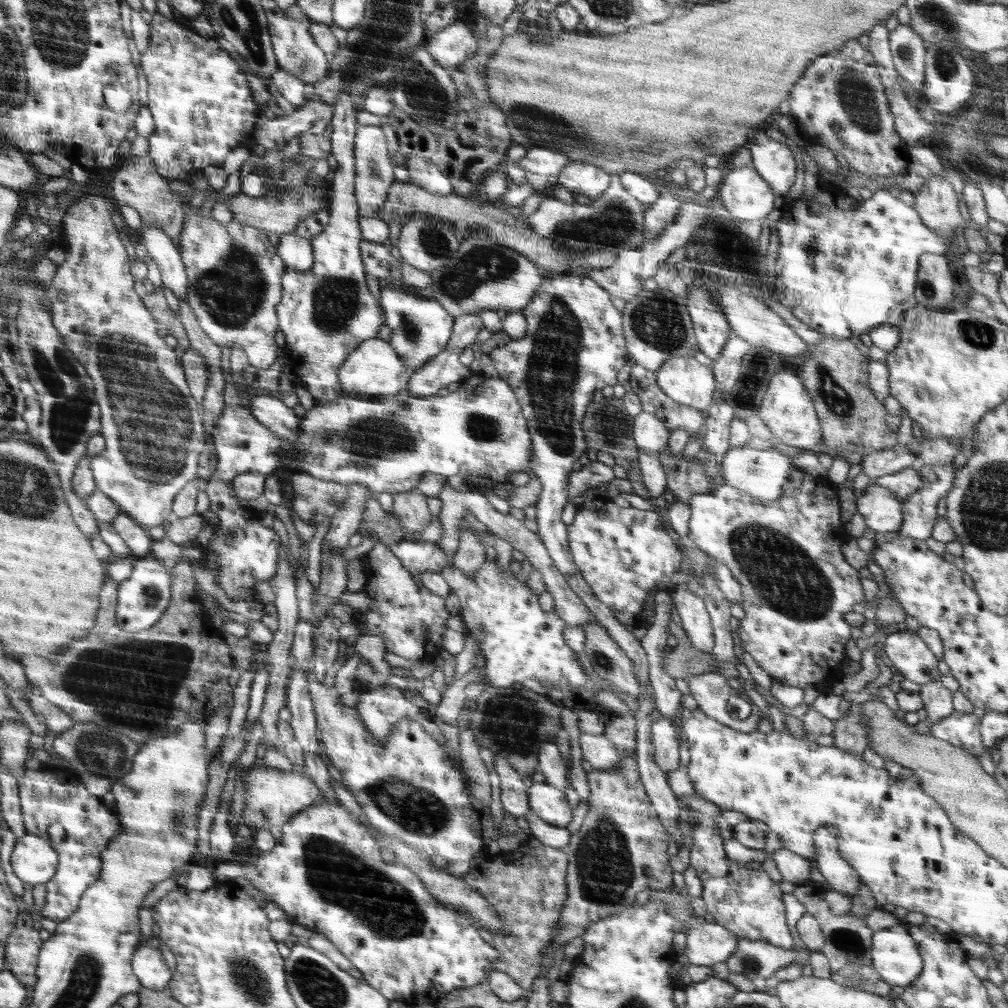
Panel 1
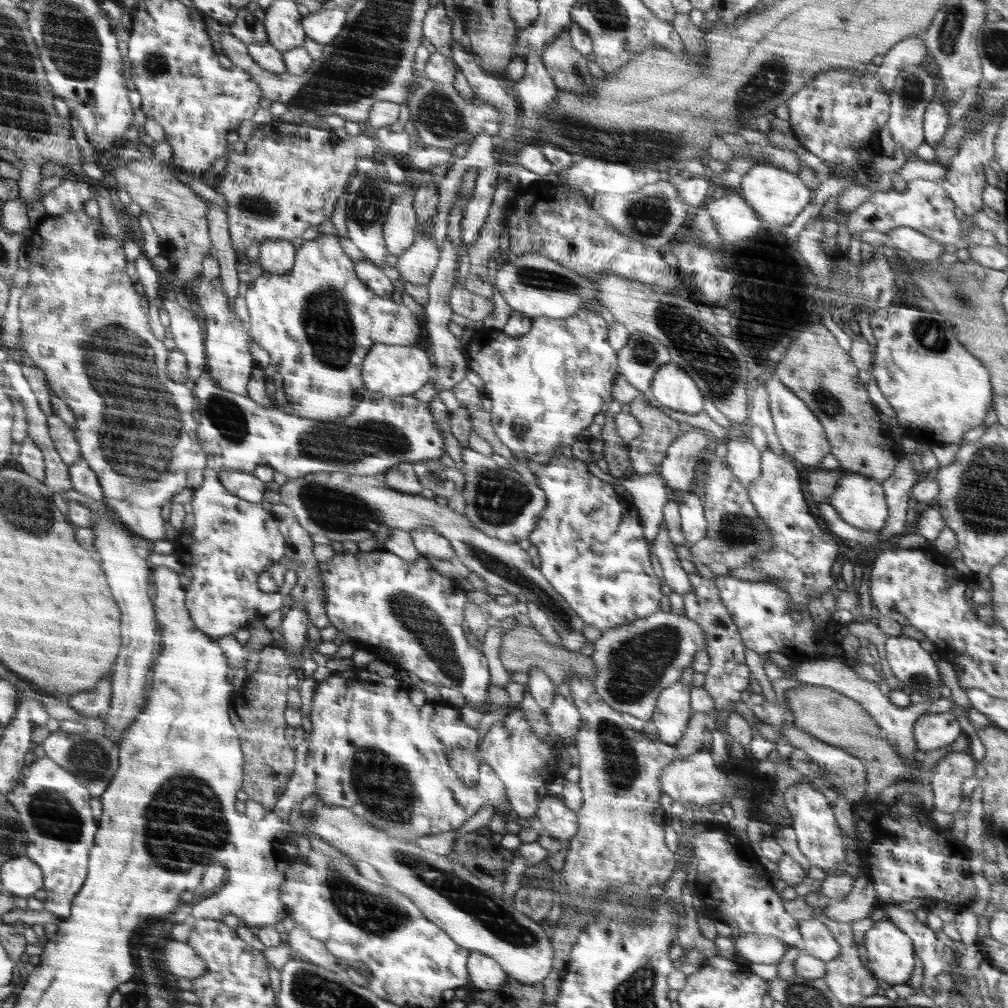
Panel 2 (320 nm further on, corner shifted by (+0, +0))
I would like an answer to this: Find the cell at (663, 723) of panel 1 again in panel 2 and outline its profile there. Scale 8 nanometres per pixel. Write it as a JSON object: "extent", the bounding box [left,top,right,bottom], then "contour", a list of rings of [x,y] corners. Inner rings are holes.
{"extent":[651,681,693,745],"contour":[[[678,681],[662,690],[651,718],[656,725],[659,739],[670,745],[683,737],[693,713],[690,708],[691,691],[688,686],[682,685],[683,682]]]}

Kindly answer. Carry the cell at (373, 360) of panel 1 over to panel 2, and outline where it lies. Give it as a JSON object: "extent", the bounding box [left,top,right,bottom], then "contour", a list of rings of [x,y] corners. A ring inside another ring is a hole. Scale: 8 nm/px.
{"extent":[363,345,434,397],"contour":[[[375,345],[363,363],[363,381],[368,392],[387,397],[403,397],[415,394],[429,381],[434,371],[434,361],[425,348],[417,345]]]}

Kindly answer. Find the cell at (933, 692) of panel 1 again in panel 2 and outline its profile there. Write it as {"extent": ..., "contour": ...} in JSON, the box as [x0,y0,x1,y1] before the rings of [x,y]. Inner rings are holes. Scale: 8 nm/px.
{"extent":[913,706,962,751],"contour":[[[956,706],[943,713],[925,713],[913,724],[917,748],[922,751],[943,746],[948,749],[949,744],[952,744],[960,734],[962,727],[957,719]]]}

